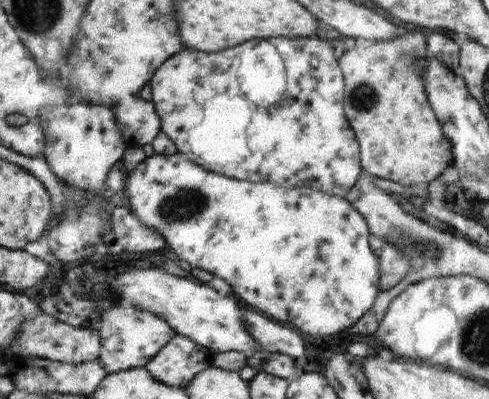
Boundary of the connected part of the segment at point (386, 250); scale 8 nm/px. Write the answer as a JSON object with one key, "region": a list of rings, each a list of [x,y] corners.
{"region":[[[375,235],[370,236],[370,244],[379,258],[379,289],[389,290],[407,275],[409,261],[391,243]]]}

